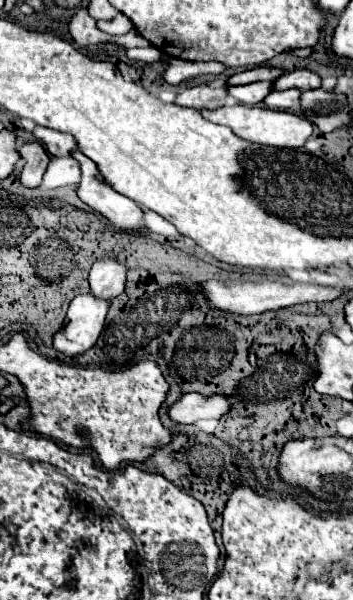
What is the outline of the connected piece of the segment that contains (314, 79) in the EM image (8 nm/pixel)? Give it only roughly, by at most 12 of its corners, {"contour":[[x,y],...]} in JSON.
{"contour":[[297,69],[275,81],[275,91],[319,89],[321,77]]}

